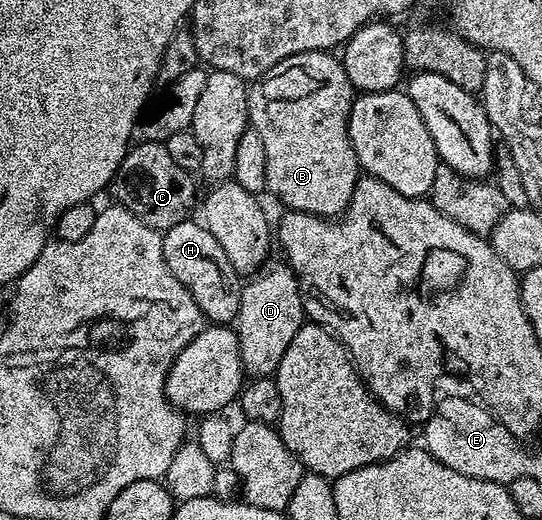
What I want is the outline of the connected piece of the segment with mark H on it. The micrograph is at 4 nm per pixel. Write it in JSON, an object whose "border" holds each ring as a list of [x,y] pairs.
{"border":[[[188,219],[169,227],[163,233],[163,254],[169,271],[173,271],[189,295],[193,295],[193,303],[197,303],[204,318],[212,325],[230,326],[241,307],[244,282],[233,263],[229,263],[225,251],[221,251],[221,243],[209,235],[207,226]]]}

